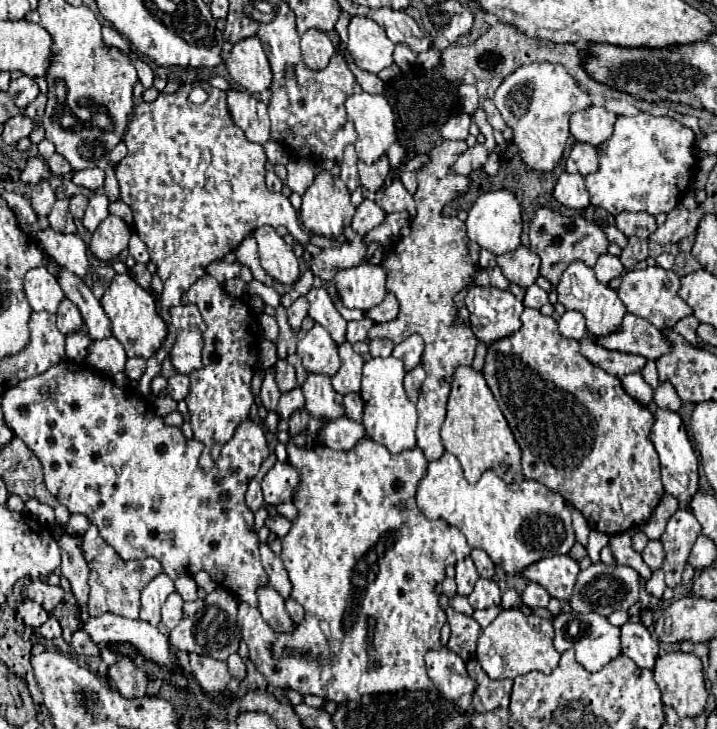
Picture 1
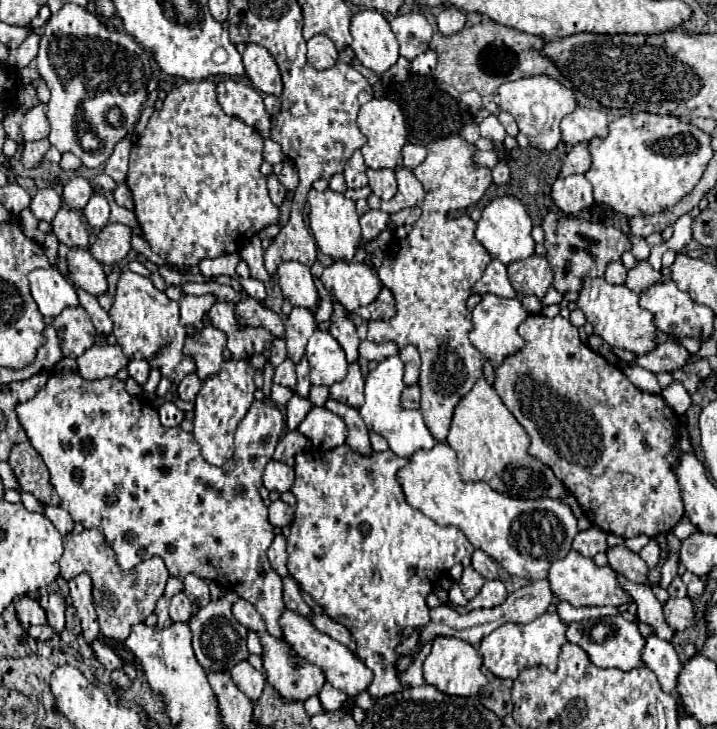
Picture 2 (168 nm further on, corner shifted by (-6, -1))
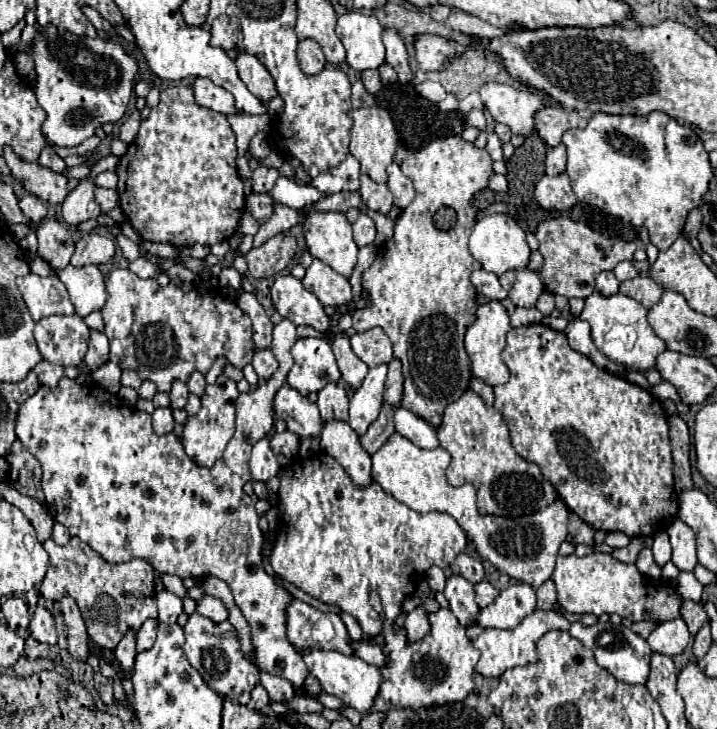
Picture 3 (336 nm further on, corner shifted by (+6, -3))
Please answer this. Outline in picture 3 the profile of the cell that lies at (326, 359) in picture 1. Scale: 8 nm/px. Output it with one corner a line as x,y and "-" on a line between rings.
298,339
292,347
292,357
294,365
286,377
286,383
300,395
320,391
328,383
336,383
340,379
340,369
326,339

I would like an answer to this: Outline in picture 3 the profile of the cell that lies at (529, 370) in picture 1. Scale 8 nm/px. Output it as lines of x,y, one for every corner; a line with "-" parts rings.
546,325
510,329
502,359
510,369
510,379
494,387
494,409
506,419
516,453
540,467
566,507
606,533
622,531
628,537
650,537
666,531
678,513
678,495
674,493
668,415
662,403
646,389
598,369
568,345
564,333

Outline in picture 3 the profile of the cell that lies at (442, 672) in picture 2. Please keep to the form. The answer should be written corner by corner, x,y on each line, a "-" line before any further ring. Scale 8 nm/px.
370,591
370,605
382,615
384,627
384,645
382,651
386,655
386,665
380,667
382,673
382,687
380,697
376,699
372,711
392,711
392,709
420,709
430,705
444,705
444,703
458,703
468,697
474,689
474,667
478,663
480,651
474,649
472,641
466,635
466,629
458,623
450,609
440,607
434,613
428,613
430,633
416,643
408,643
406,631
396,629
392,631
392,621
384,617
380,597
376,591

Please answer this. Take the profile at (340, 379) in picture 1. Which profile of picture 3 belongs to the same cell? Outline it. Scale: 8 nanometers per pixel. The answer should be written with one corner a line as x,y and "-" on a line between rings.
328,383
320,393
318,393
318,401
316,401
322,421
348,421
348,395
346,391
336,385
336,383

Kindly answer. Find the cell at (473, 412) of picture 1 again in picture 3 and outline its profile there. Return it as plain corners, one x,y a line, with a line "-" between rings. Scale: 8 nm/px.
472,389
446,407
442,425
438,427
438,439
452,455
452,463
446,469
448,483
454,487
472,483
476,487
480,515
522,517
536,513
558,499
552,483
540,477
538,465
522,459
514,451
504,417
494,407
486,407

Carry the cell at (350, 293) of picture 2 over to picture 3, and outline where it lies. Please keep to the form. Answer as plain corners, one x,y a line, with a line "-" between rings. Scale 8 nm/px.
314,259
306,269
302,285
312,291
322,305
344,305
352,299
352,287
346,277
336,273
330,265

